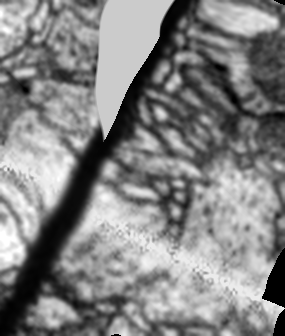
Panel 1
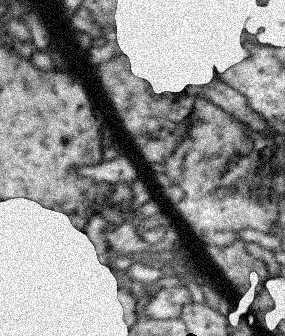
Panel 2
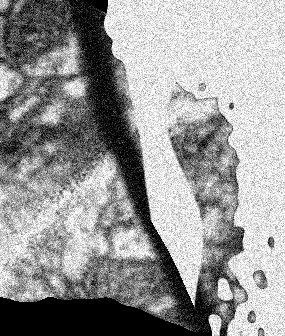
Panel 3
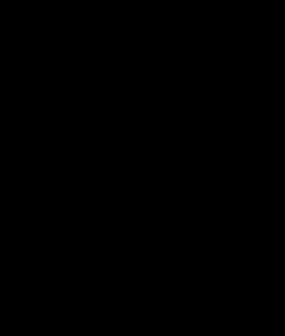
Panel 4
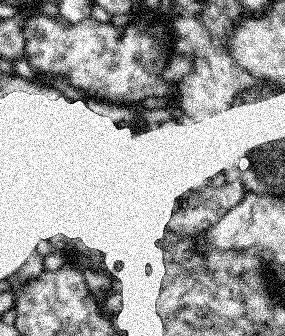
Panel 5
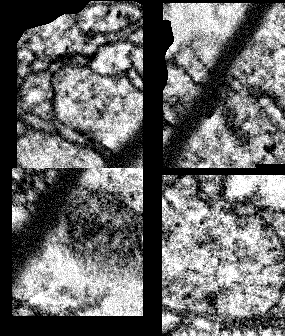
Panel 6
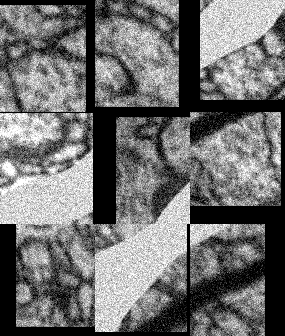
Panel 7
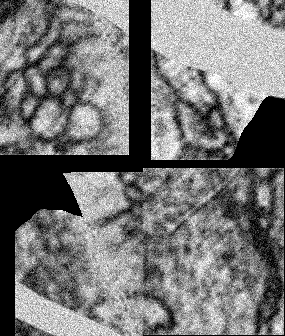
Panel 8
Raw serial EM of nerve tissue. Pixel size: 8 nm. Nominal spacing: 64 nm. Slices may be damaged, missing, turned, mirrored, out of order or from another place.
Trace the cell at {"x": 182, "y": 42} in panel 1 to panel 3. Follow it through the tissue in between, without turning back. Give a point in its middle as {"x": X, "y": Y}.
{"x": 17, "y": 112}

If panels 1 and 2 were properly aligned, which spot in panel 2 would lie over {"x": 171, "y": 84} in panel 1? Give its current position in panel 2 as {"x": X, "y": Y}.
{"x": 144, "y": 225}

